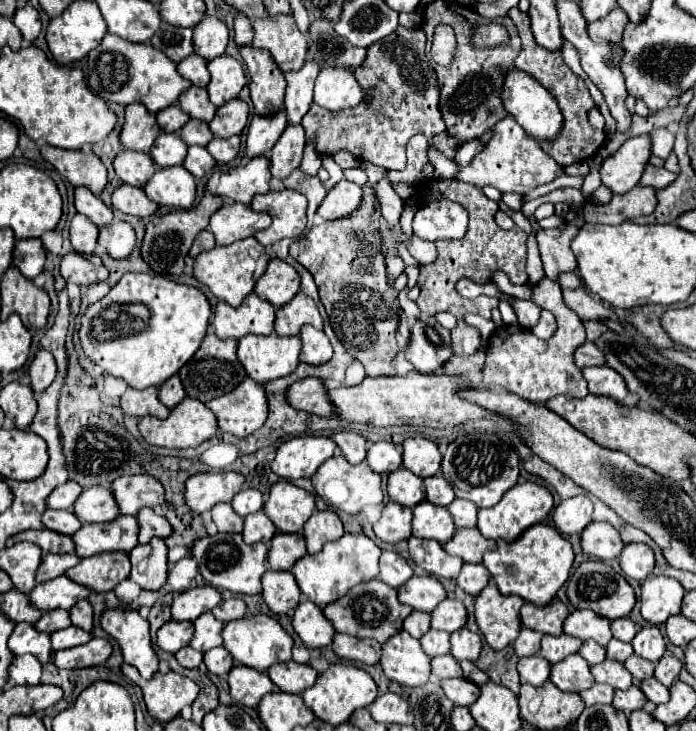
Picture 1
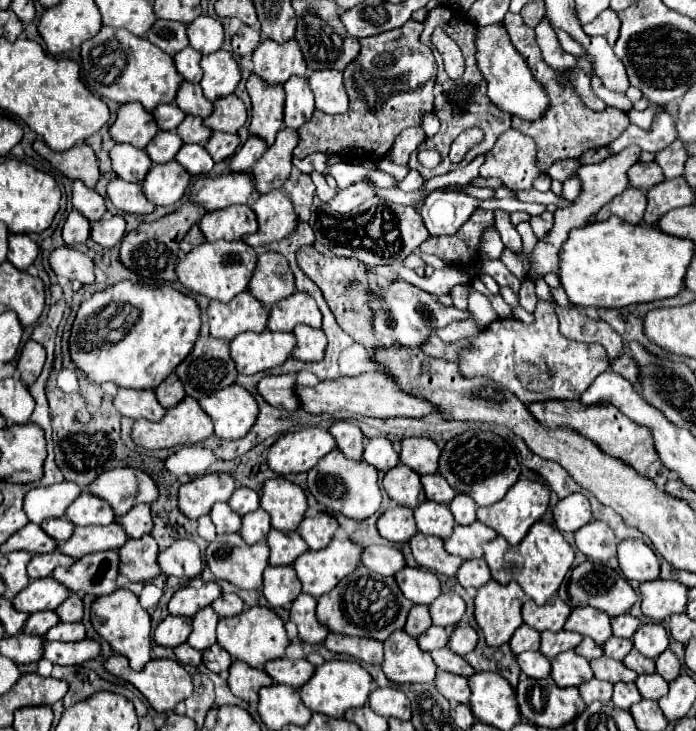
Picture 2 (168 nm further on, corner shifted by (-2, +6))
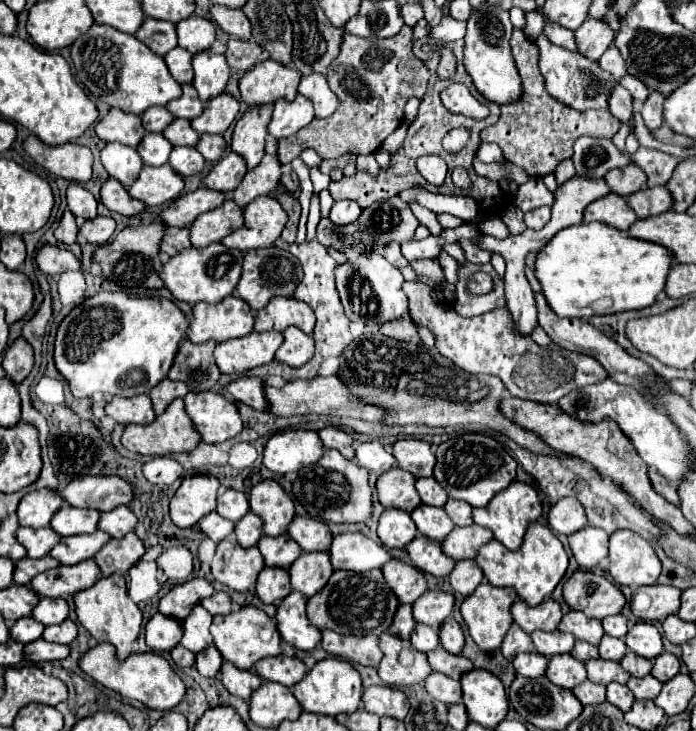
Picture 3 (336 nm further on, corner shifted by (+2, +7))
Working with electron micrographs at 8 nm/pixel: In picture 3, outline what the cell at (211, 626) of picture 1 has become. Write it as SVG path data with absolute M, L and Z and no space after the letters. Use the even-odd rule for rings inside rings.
M200 604L194 606L188 618L182 622L182 628L184 628L182 646L192 650L194 654L208 648L212 644L212 636L208 630L210 622L212 622L212 616L208 614L208 610L204 610Z

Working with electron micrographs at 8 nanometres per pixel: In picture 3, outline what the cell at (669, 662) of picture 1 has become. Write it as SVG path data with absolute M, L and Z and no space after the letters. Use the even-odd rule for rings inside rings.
M662 652L654 658L652 676L656 676L660 682L668 682L670 678L674 678L678 674L678 668L680 668L678 658L670 652Z

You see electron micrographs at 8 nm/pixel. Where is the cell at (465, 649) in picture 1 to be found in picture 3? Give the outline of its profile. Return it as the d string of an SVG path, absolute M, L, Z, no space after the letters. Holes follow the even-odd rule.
M450 616L446 618L446 622L440 628L440 644L444 650L452 652L452 654L460 654L464 648L464 632L462 626Z

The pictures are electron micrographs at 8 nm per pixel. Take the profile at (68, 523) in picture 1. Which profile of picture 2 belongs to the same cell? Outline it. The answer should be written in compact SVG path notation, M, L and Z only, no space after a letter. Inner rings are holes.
M60 517L60 519L48 519L40 525L44 529L46 535L50 535L56 543L64 543L66 539L70 539L70 535L74 533L72 523L68 523L68 519Z

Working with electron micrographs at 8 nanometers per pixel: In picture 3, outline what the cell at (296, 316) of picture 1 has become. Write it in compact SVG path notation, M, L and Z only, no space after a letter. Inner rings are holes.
M276 296L270 300L266 308L256 312L254 330L256 332L266 332L266 330L284 332L284 328L288 326L298 326L302 332L312 334L314 322L316 322L314 310L308 304L292 296Z

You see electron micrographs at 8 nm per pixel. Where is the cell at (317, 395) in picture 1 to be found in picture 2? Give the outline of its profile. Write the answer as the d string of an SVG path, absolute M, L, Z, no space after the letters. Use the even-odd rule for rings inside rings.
M296 373L268 375L258 381L256 391L268 405L276 409L296 411L300 409L300 405L298 405L298 399L294 397L294 379L296 379Z

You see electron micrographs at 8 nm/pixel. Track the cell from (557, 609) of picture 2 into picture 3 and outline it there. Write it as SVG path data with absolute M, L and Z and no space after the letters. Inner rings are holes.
M552 598L544 600L538 606L528 606L524 600L518 600L512 606L512 618L528 634L532 634L534 630L554 632L562 620L562 610L560 604Z

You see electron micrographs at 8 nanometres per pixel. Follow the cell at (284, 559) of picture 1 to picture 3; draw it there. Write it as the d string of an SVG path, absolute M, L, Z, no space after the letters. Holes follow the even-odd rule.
M288 534L284 536L262 536L258 542L258 548L264 556L266 566L278 566L278 568L288 568L300 554L300 546L296 546L296 542L292 542L292 538L288 538Z

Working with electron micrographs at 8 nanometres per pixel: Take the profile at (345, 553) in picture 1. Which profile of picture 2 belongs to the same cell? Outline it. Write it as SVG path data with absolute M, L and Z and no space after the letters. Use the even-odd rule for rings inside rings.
M334 539L328 549L306 551L300 555L294 563L294 569L302 581L302 591L312 597L330 593L336 583L350 575L350 571L358 565L360 551L362 545L352 543L350 539Z

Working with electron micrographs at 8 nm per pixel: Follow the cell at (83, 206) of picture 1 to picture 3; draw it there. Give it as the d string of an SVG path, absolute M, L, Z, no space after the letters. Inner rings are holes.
M70 184L68 186L68 192L66 192L66 198L68 198L68 208L70 212L78 218L78 220L92 220L96 218L96 198L92 192L88 192L86 188L82 188L80 184Z

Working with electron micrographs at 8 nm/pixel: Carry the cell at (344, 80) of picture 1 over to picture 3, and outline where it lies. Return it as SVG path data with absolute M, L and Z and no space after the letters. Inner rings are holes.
M308 74L302 76L298 92L306 98L312 100L314 110L316 110L316 118L328 118L330 114L336 112L338 106L338 98L336 94L330 90L328 80L324 74Z

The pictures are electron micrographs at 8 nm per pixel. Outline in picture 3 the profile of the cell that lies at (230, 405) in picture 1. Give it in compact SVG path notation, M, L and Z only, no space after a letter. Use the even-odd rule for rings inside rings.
M190 392L184 404L202 440L208 444L226 442L242 432L242 418L236 402L228 402L218 392Z

